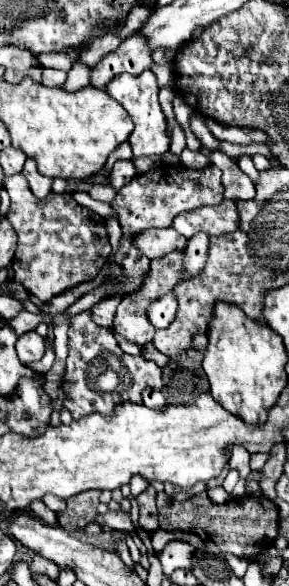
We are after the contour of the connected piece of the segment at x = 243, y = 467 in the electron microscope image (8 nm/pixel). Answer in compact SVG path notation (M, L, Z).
M231 447L231 461L229 461L229 465L231 465L231 469L237 469L239 471L239 475L241 475L241 481L245 481L247 479L247 475L251 473L251 467L249 467L249 453L243 449L243 447Z

